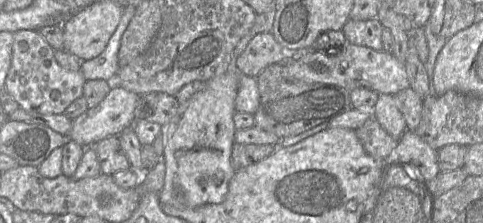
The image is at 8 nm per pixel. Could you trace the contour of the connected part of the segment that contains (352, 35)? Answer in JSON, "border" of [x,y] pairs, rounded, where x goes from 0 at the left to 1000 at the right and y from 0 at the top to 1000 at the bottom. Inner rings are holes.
{"border":[[[783,81],[754,94],[720,85],[706,135],[718,193],[787,229],[793,224],[789,179],[793,126]]]}

